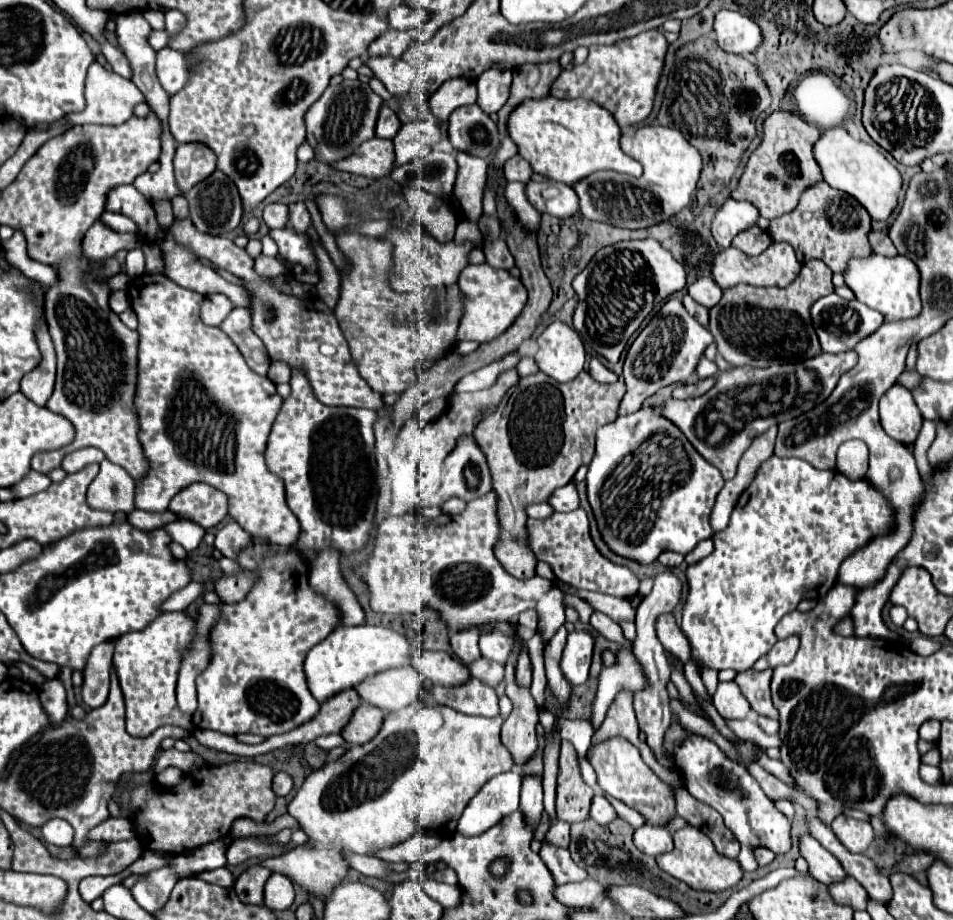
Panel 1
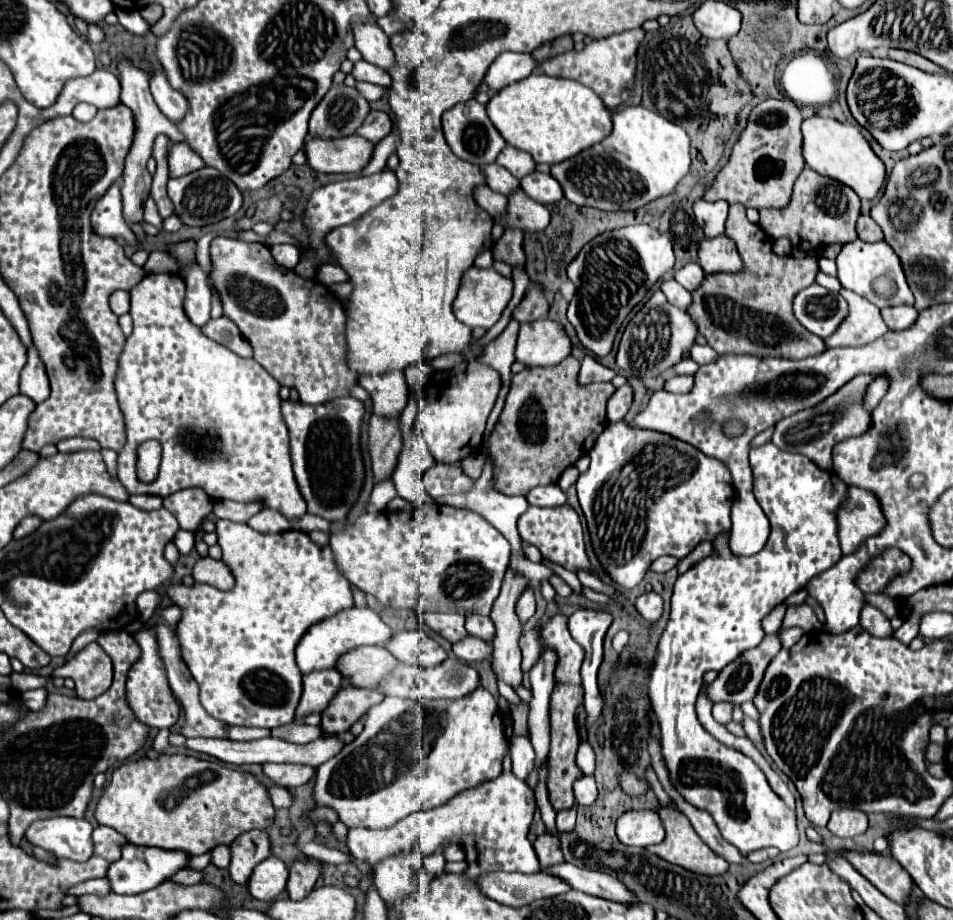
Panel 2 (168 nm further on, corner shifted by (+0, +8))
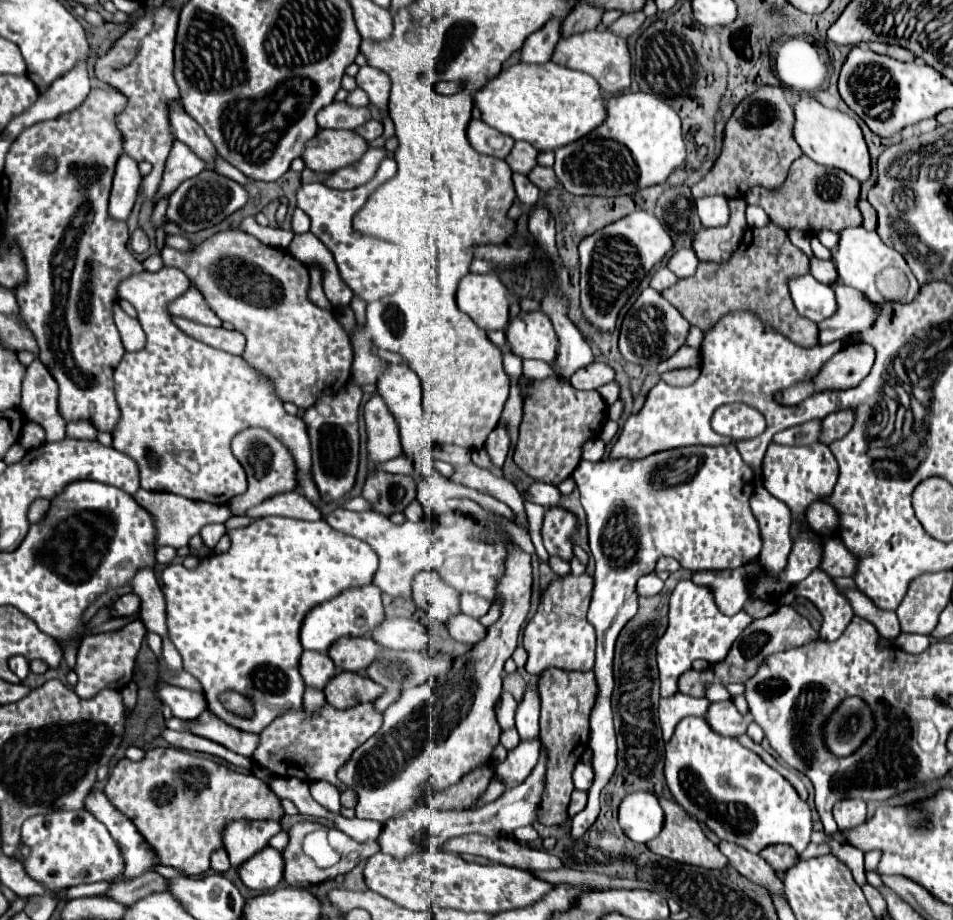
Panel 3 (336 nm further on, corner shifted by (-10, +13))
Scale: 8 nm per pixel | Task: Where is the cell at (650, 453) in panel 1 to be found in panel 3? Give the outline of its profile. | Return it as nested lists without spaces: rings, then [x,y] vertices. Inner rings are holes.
[[[734,444],[688,446],[678,450],[664,450],[658,454],[650,454],[650,458],[642,458],[642,460],[606,456],[596,464],[580,464],[574,470],[572,478],[576,480],[576,486],[582,496],[582,506],[586,510],[586,522],[588,522],[590,550],[596,560],[594,594],[592,594],[592,604],[588,610],[588,622],[594,626],[598,636],[596,666],[594,666],[594,674],[598,682],[598,698],[590,716],[590,744],[588,744],[594,750],[592,768],[596,772],[596,778],[592,788],[588,790],[588,806],[572,818],[572,836],[580,838],[598,816],[600,790],[610,780],[616,768],[616,736],[614,736],[612,708],[610,708],[610,696],[614,688],[612,658],[614,658],[614,644],[620,630],[638,610],[638,594],[636,594],[638,578],[654,572],[654,566],[658,558],[662,556],[676,558],[682,564],[682,568],[688,568],[692,572],[738,568],[760,554],[762,538],[758,530],[758,520],[754,518],[750,510],[750,496],[754,492],[754,474],[742,462],[742,456],[738,454]]]

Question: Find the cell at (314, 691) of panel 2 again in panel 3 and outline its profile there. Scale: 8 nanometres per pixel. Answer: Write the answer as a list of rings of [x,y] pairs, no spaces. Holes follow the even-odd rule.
[[[304,652],[300,658],[300,674],[302,674],[306,686],[324,690],[324,686],[338,674],[338,670],[328,654]]]

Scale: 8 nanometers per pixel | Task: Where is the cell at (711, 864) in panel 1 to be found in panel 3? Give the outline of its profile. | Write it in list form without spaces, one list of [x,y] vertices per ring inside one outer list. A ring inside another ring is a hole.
[[[660,798],[660,806],[666,814],[666,824],[660,832],[658,838],[650,840],[646,846],[654,852],[654,854],[660,854],[664,858],[670,858],[670,860],[676,860],[676,862],[684,862],[684,864],[692,864],[692,866],[700,866],[700,868],[722,868],[726,866],[726,856],[718,850],[716,844],[712,844],[704,830],[700,828],[700,824],[690,818],[674,800],[666,800],[666,798]]]

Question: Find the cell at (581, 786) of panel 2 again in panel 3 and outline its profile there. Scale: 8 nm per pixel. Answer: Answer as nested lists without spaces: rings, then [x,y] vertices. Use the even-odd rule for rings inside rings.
[[[578,762],[576,768],[574,768],[574,786],[578,790],[588,792],[590,790],[590,782],[594,782],[594,770],[590,770],[590,764]]]

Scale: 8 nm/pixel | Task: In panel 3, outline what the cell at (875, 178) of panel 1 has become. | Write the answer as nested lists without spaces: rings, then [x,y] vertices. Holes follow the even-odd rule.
[[[800,94],[800,100],[794,106],[794,114],[796,114],[794,140],[798,142],[798,146],[808,158],[812,158],[816,164],[844,170],[860,182],[870,180],[870,174],[872,174],[870,152],[868,152],[864,134],[852,116],[840,110],[830,110],[808,94]]]

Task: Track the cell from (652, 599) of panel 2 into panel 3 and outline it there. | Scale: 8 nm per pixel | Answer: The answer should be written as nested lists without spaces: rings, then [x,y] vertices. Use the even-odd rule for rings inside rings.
[[[652,572],[652,574],[646,574],[638,580],[638,596],[644,596],[644,598],[650,598],[650,596],[656,596],[660,594],[664,588],[664,582]]]

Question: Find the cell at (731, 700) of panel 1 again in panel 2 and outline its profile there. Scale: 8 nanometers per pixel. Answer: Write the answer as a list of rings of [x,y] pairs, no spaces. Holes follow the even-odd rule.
[[[714,703],[712,717],[714,717],[720,725],[730,723],[730,721],[732,721],[732,703]]]

